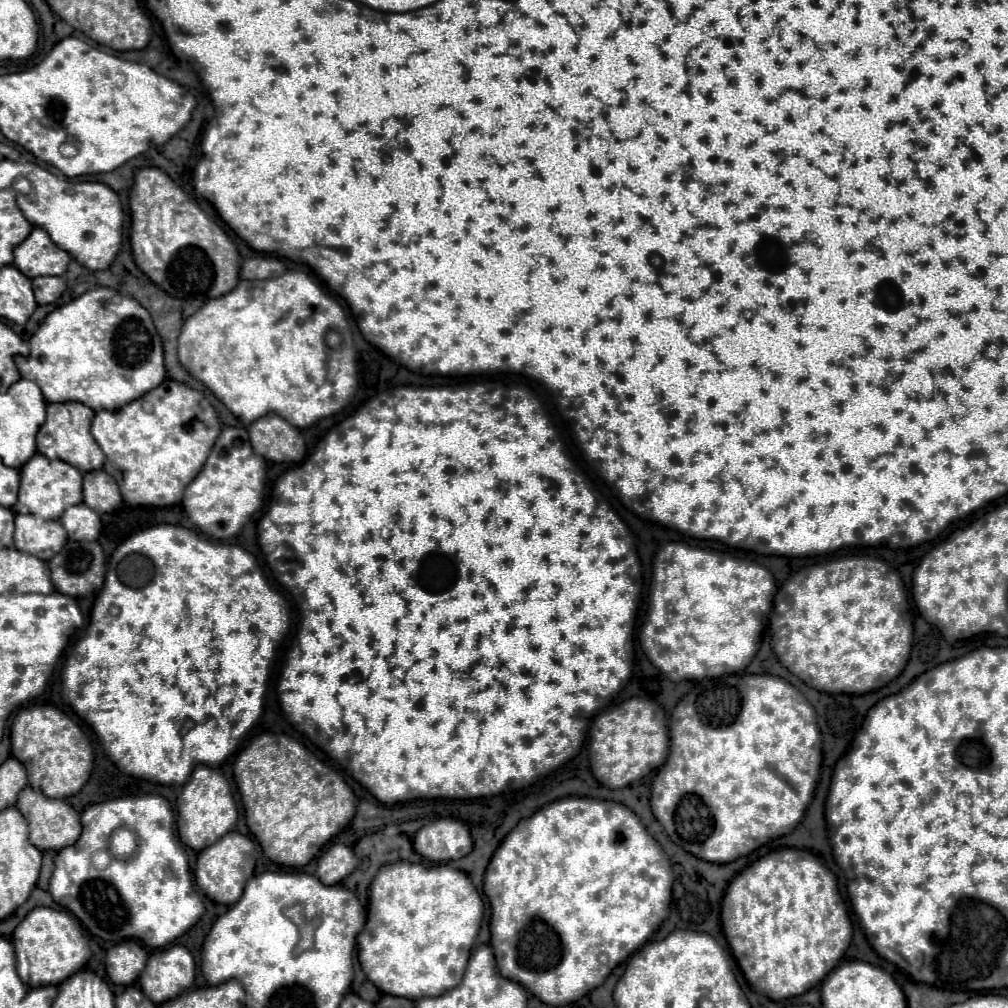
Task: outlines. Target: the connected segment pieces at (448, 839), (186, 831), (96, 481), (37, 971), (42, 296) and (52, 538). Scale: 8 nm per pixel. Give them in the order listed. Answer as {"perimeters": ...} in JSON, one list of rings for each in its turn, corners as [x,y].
{"perimeters":[[[[440,818],[416,832],[414,850],[430,862],[458,860],[472,850],[472,838],[464,822]]],[[[204,764],[194,766],[194,772],[188,784],[184,786],[182,794],[176,800],[176,808],[178,808],[180,840],[196,852],[200,852],[202,848],[208,848],[218,838],[222,838],[226,832],[230,832],[238,820],[238,812],[234,806],[234,798],[230,794],[228,780],[218,770],[204,766]]],[[[92,470],[84,474],[84,504],[98,514],[114,512],[122,504],[122,496],[116,480],[104,470]]],[[[34,908],[14,930],[12,944],[16,948],[16,970],[30,988],[58,986],[66,976],[78,972],[90,958],[90,948],[80,922],[68,912],[52,908]]],[[[38,276],[32,280],[34,296],[40,306],[56,302],[56,298],[66,290],[66,282],[60,276]]],[[[16,514],[14,544],[18,550],[50,560],[67,543],[68,532],[58,520],[38,520],[30,514]]]]}

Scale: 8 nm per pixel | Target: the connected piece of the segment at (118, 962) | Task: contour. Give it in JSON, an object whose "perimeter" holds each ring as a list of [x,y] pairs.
{"perimeter":[[[136,940],[120,942],[106,954],[106,974],[114,984],[130,986],[138,980],[142,968],[146,966],[146,958],[148,952]]]}

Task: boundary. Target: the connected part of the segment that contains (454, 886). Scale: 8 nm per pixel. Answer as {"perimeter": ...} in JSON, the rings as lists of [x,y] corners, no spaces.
{"perimeter":[[[399,861],[382,866],[370,884],[370,904],[368,922],[358,934],[358,958],[368,980],[384,994],[402,996],[408,1000],[420,1000],[422,996],[440,996],[450,988],[458,986],[472,944],[480,932],[480,922],[484,914],[484,902],[470,882],[470,878],[450,866],[424,866]]]}

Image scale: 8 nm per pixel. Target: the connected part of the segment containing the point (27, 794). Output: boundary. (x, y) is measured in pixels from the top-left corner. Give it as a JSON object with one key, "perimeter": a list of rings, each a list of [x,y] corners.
{"perimeter":[[[26,786],[18,794],[16,808],[22,812],[22,816],[26,816],[28,826],[30,826],[30,842],[38,850],[62,850],[62,848],[70,846],[70,844],[74,844],[74,840],[78,840],[78,836],[82,834],[80,816],[68,802],[46,798],[42,792],[32,790],[30,786]]]}

